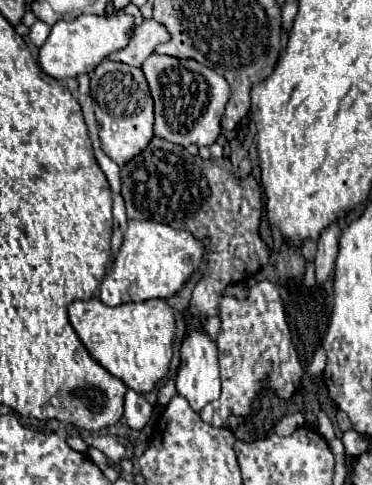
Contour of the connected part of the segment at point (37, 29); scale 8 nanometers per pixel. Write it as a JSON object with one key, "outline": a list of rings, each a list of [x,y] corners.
{"outline":[[[35,21],[31,27],[29,27],[29,39],[31,43],[35,43],[37,47],[43,45],[43,41],[47,39],[47,33],[49,33],[49,25],[43,25],[43,21]]]}

